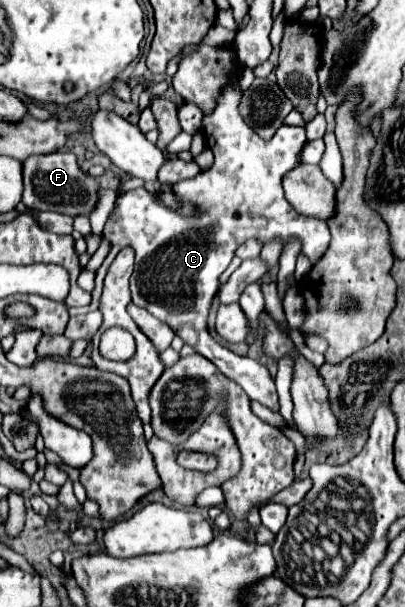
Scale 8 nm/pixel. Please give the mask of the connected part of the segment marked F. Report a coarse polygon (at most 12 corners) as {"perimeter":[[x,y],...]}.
{"perimeter":[[73,153],[23,161],[23,203],[89,215],[99,183]]}

